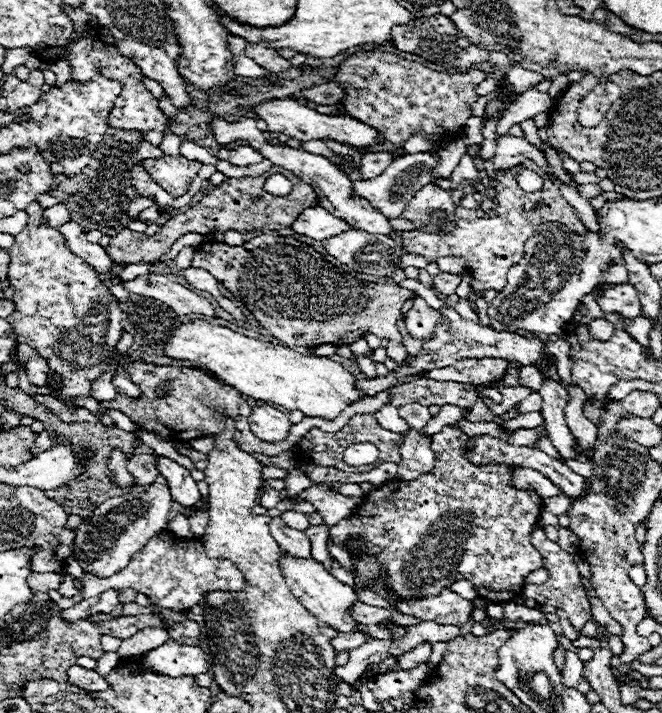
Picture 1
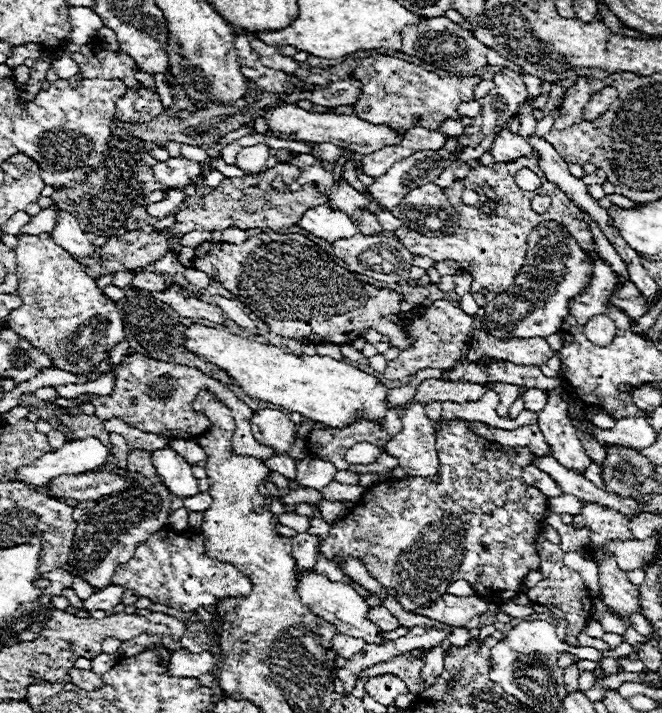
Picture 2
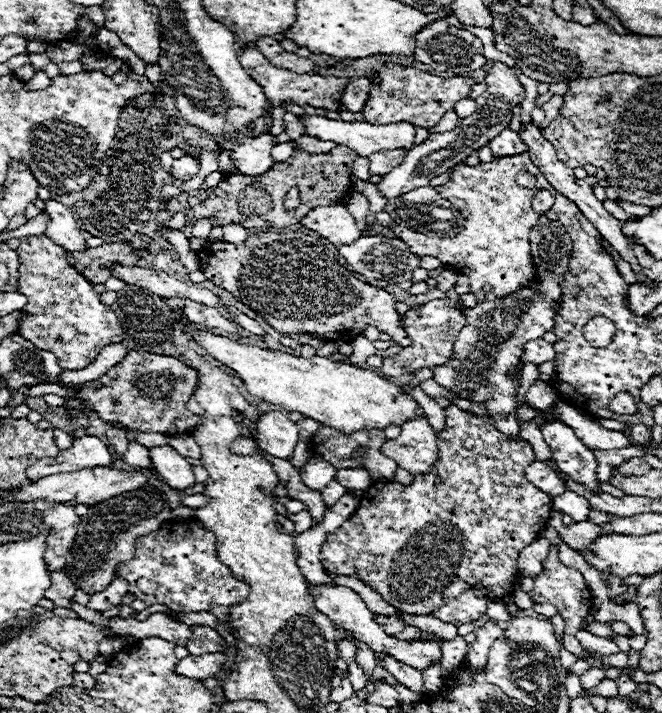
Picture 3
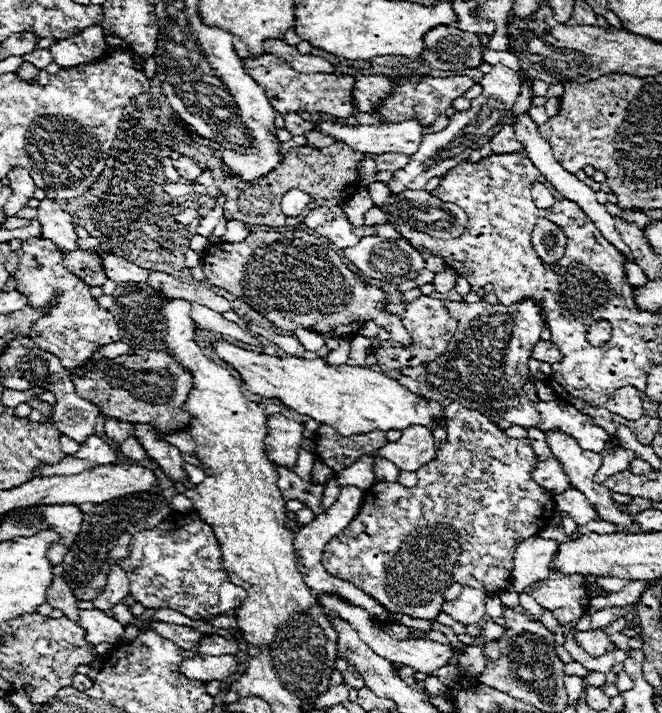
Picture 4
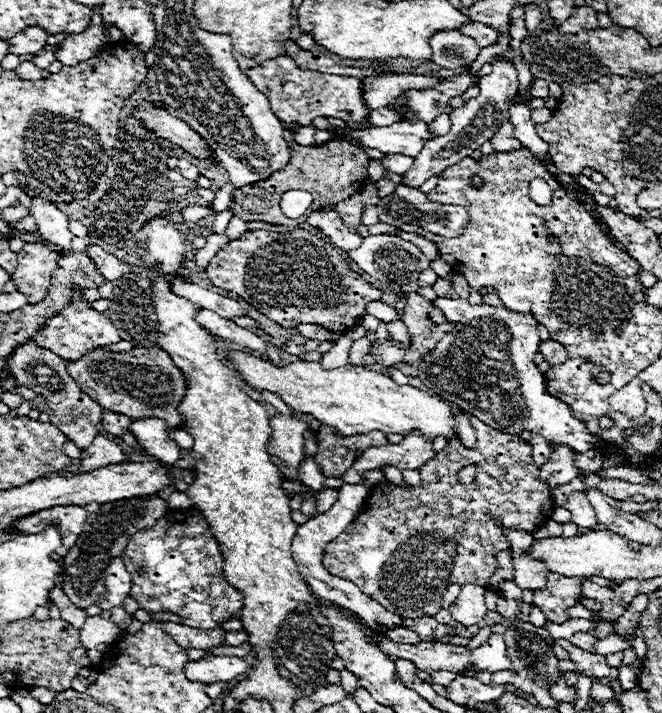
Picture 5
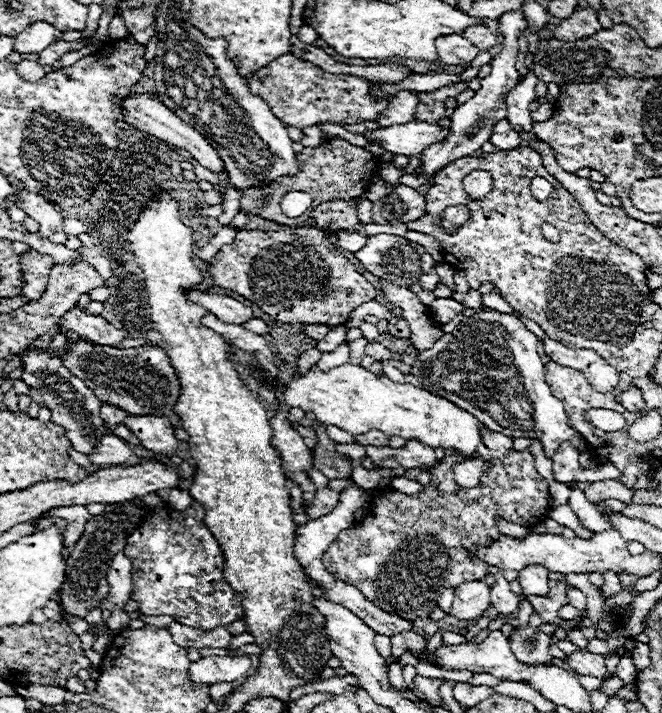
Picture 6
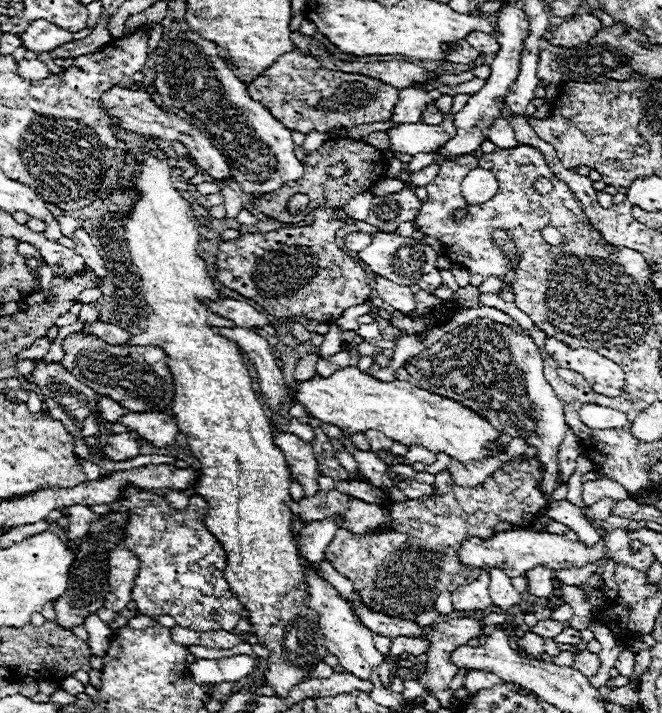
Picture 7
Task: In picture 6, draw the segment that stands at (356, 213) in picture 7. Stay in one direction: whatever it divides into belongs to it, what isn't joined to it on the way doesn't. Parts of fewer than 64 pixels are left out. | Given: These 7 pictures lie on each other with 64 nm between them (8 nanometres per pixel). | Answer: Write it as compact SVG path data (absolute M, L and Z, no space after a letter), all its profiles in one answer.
M360 200L358 206L356 206L356 212L358 212L358 220L362 224L370 224L372 222L372 202L370 200Z

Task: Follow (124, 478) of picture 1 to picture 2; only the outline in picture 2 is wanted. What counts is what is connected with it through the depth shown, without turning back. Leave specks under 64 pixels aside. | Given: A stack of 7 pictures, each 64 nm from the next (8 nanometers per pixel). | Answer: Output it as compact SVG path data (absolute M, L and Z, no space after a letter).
M110 432L110 444L112 444L112 456L116 460L116 466L124 470L126 468L126 456L130 452L124 436L122 434L116 434L116 432Z

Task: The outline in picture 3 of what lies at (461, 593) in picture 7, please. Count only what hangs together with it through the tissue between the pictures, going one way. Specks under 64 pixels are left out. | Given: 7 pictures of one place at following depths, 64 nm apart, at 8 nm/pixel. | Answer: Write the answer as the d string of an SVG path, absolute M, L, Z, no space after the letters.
M468 588L462 592L458 598L444 598L442 606L432 612L432 616L450 622L450 624L468 624L476 622L486 614L486 604L488 600L480 590Z

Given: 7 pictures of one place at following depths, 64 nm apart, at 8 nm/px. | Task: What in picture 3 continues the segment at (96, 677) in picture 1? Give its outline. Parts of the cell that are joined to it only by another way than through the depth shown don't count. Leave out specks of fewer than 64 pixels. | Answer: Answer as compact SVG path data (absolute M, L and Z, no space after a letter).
M74 672L72 686L82 688L82 690L90 690L90 688L94 688L94 684L96 684L96 680L90 674L86 674L86 672Z

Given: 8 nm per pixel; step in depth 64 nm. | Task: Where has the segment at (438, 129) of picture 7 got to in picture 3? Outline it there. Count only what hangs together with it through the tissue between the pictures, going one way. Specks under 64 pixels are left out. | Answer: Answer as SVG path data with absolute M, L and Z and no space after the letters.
M300 116L300 120L306 126L306 134L316 136L320 140L332 140L336 144L348 146L348 148L356 150L358 156L366 156L366 158L374 152L380 152L380 150L412 150L414 148L416 126L410 122L376 126L370 122L344 122L344 120L328 120L322 116Z

